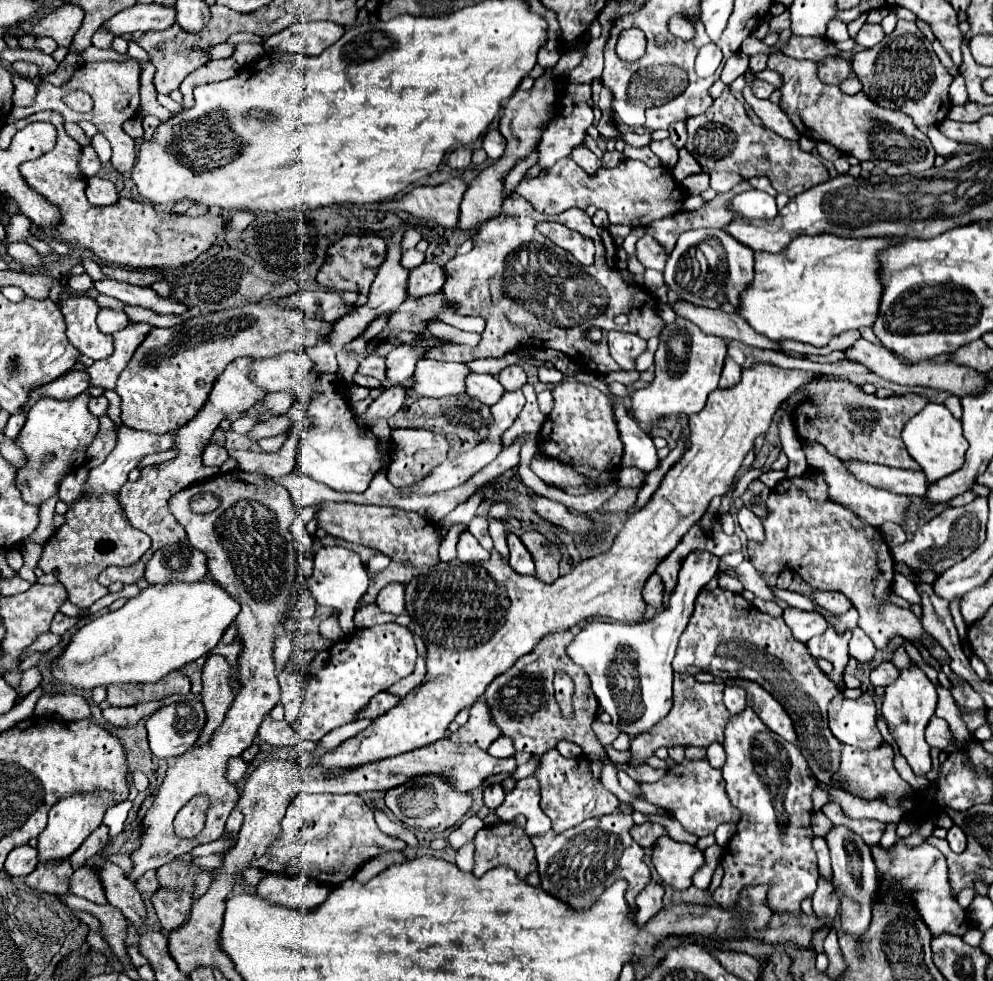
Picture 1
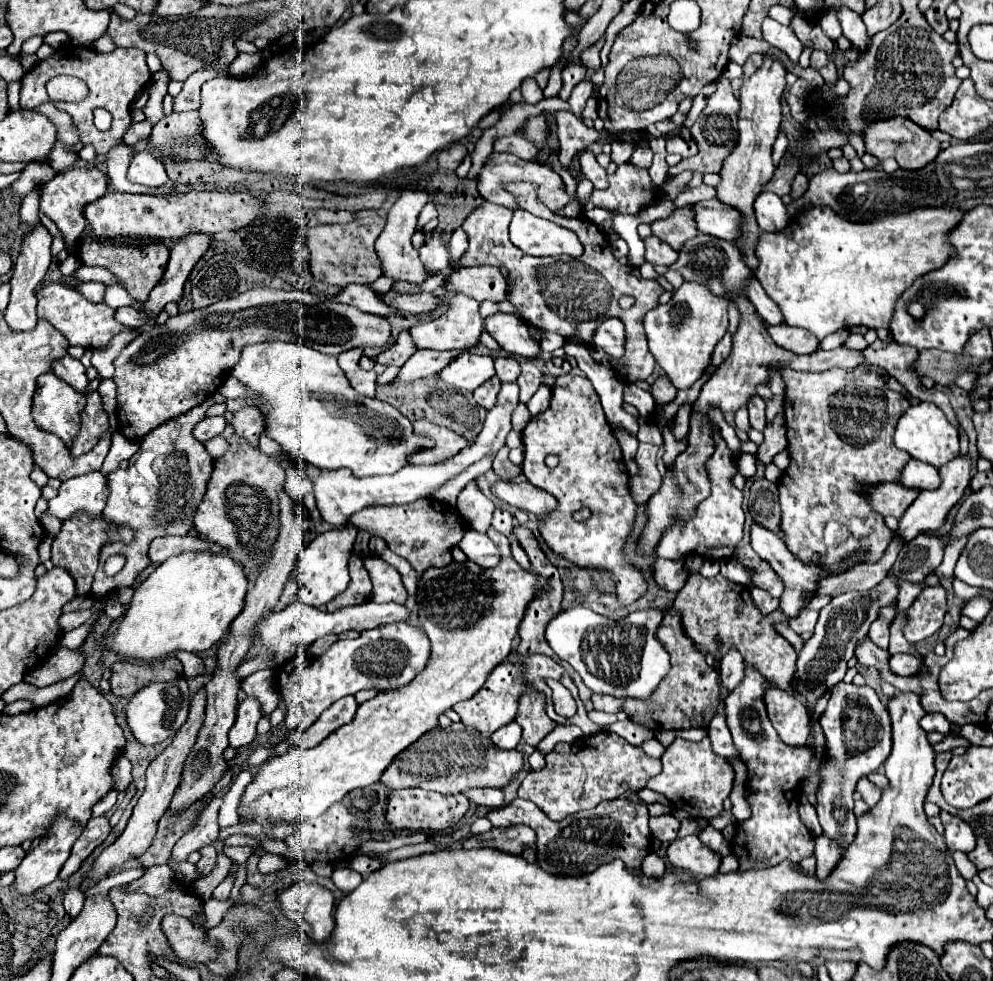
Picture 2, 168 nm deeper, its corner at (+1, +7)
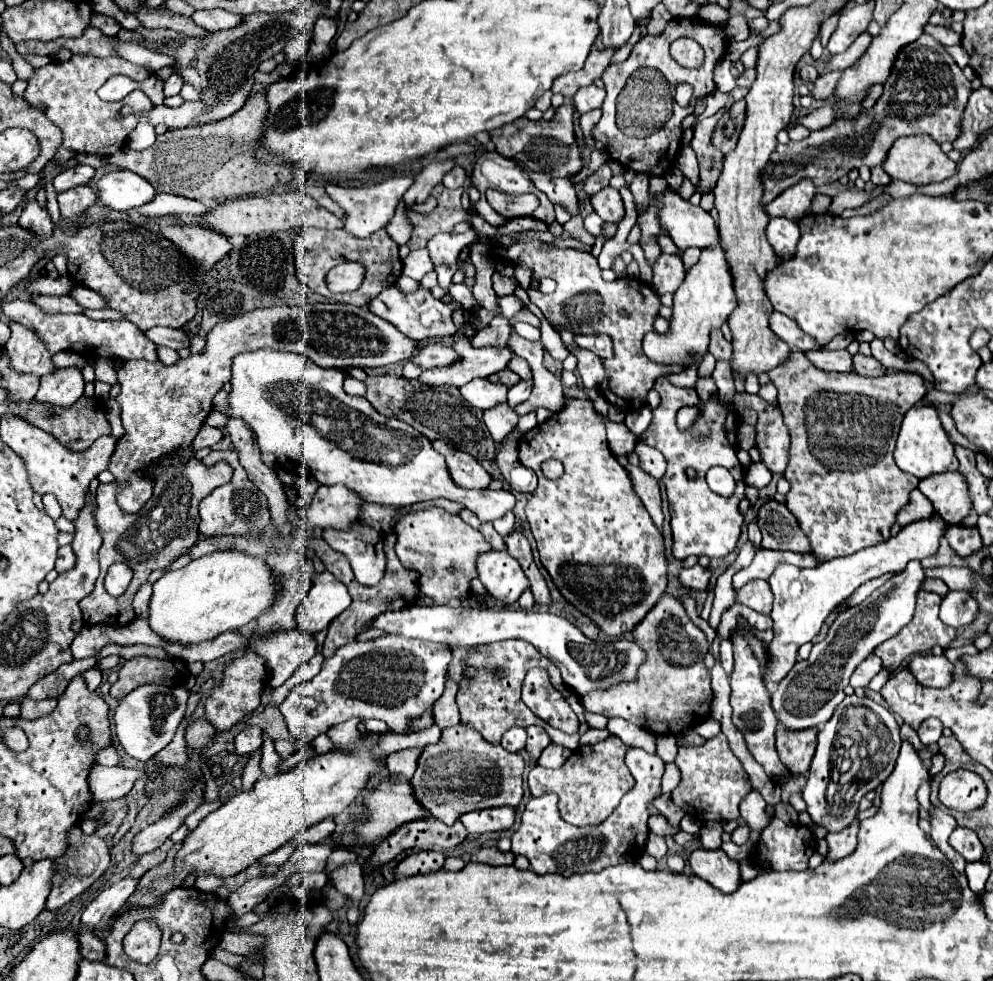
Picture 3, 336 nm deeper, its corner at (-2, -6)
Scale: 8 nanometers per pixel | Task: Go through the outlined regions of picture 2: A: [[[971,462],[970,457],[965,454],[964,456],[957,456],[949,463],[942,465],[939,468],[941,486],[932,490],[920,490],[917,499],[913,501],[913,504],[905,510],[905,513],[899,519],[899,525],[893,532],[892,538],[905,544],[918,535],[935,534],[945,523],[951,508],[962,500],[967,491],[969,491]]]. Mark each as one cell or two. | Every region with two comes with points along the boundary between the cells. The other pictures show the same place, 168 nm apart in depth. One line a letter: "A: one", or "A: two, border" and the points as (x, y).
A: one

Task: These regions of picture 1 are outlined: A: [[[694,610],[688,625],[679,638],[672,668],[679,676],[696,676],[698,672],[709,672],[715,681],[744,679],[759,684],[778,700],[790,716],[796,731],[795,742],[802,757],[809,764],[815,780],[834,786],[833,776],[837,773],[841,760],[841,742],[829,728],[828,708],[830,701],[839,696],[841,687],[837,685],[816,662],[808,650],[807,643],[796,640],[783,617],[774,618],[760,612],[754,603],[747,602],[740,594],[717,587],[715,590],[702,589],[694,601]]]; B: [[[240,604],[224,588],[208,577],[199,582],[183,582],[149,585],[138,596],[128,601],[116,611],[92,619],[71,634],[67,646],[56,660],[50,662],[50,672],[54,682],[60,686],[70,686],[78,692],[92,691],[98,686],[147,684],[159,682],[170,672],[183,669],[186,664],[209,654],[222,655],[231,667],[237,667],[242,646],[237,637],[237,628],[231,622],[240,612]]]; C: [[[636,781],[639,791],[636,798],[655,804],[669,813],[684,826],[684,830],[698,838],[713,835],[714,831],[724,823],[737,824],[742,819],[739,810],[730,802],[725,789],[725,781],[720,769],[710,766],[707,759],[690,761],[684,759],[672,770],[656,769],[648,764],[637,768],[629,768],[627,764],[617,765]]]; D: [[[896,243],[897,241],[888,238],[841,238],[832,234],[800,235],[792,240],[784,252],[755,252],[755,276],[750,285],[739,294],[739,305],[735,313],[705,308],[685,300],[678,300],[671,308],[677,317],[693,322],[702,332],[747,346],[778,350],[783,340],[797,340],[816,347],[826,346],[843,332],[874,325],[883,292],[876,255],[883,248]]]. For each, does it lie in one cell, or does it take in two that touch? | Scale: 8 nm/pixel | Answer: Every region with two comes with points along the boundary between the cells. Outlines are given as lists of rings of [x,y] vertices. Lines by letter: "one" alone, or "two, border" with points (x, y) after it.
A: one
B: two, border (231, 625), (221, 634), (221, 638), (210, 653)
C: two, border (667, 771), (656, 781), (639, 781), (636, 783)
D: two, border (736, 312), (757, 333), (767, 337), (778, 348)

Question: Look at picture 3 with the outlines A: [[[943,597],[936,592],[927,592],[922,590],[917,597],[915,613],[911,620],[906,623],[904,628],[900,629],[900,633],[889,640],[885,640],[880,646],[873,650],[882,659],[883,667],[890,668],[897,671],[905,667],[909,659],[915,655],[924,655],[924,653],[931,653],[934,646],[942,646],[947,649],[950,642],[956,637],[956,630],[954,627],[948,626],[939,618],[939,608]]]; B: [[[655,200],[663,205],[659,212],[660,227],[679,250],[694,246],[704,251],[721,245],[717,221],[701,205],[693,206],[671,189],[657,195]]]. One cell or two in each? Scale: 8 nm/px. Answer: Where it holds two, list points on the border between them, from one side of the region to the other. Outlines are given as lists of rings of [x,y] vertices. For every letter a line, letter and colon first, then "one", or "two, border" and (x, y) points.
A: one
B: one

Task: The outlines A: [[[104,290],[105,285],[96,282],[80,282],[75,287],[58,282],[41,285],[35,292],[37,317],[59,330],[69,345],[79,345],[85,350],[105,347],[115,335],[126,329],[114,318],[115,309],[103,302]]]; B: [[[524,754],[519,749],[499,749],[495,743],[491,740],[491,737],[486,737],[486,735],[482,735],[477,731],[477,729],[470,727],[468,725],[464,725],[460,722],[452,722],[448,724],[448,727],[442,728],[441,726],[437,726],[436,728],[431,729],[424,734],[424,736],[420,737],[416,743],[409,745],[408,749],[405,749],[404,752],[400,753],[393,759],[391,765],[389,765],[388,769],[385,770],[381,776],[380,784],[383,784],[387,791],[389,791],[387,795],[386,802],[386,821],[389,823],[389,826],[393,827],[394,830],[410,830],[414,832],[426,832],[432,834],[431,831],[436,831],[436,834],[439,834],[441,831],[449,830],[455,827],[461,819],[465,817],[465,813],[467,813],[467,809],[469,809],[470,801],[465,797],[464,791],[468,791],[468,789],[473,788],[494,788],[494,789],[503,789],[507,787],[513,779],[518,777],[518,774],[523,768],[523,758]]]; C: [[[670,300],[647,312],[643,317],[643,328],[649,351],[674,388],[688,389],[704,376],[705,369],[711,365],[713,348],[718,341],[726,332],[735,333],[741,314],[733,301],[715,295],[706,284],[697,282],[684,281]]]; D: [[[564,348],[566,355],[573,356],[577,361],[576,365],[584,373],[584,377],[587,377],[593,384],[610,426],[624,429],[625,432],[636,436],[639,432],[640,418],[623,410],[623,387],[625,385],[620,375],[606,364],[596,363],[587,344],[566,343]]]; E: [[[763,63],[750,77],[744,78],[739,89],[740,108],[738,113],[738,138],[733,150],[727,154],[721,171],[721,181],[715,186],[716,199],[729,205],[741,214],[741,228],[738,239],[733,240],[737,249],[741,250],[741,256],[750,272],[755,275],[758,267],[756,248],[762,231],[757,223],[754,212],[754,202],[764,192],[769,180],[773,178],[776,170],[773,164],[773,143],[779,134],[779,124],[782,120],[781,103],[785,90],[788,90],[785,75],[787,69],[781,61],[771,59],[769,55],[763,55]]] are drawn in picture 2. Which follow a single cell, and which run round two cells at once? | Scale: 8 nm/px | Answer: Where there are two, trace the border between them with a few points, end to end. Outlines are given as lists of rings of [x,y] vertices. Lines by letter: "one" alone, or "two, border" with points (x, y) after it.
A: two, border (73, 288), (92, 302), (102, 302)
B: two, border (389, 791), (398, 788), (420, 787), (439, 792), (443, 795), (459, 792), (463, 794)
C: two, border (730, 300), (726, 308), (727, 331)
D: one
E: one

